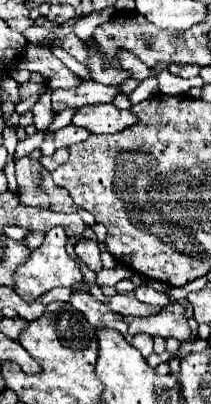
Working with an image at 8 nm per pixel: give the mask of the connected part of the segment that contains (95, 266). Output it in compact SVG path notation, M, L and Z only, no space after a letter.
M82 239L80 243L76 243L74 247L76 255L92 269L92 271L100 271L102 269L102 263L100 263L100 247L96 241L90 241L90 239Z

